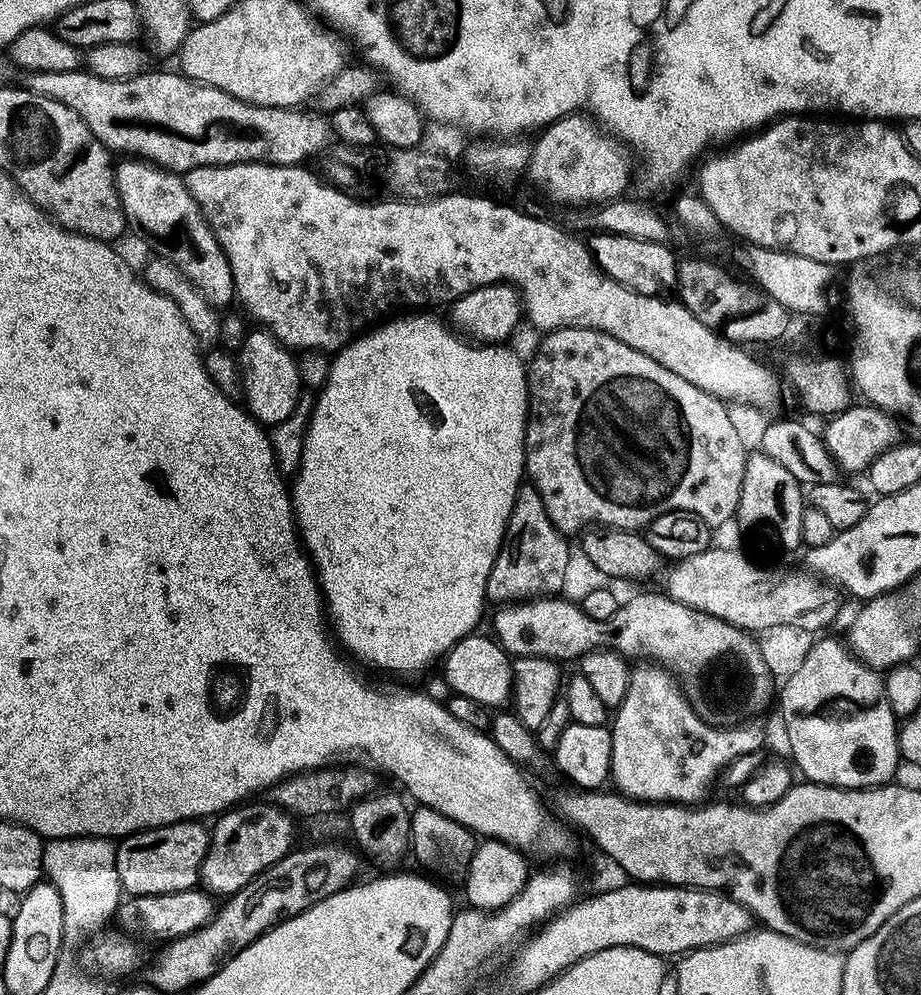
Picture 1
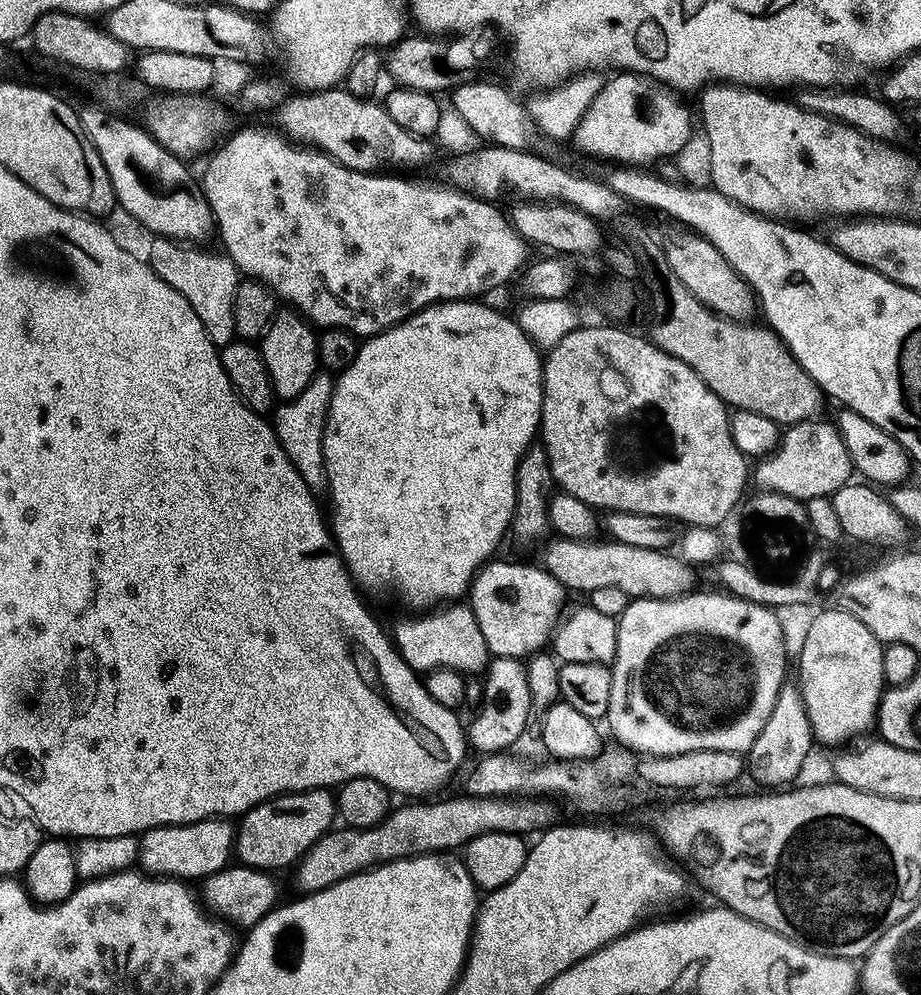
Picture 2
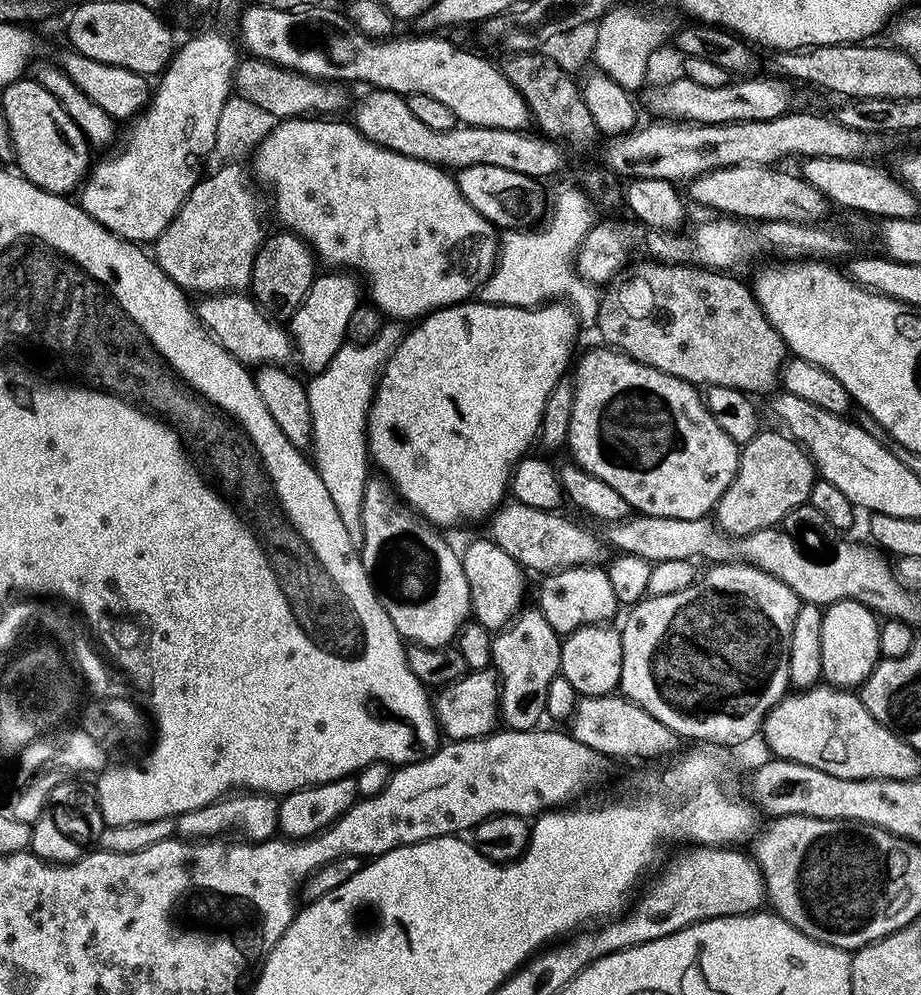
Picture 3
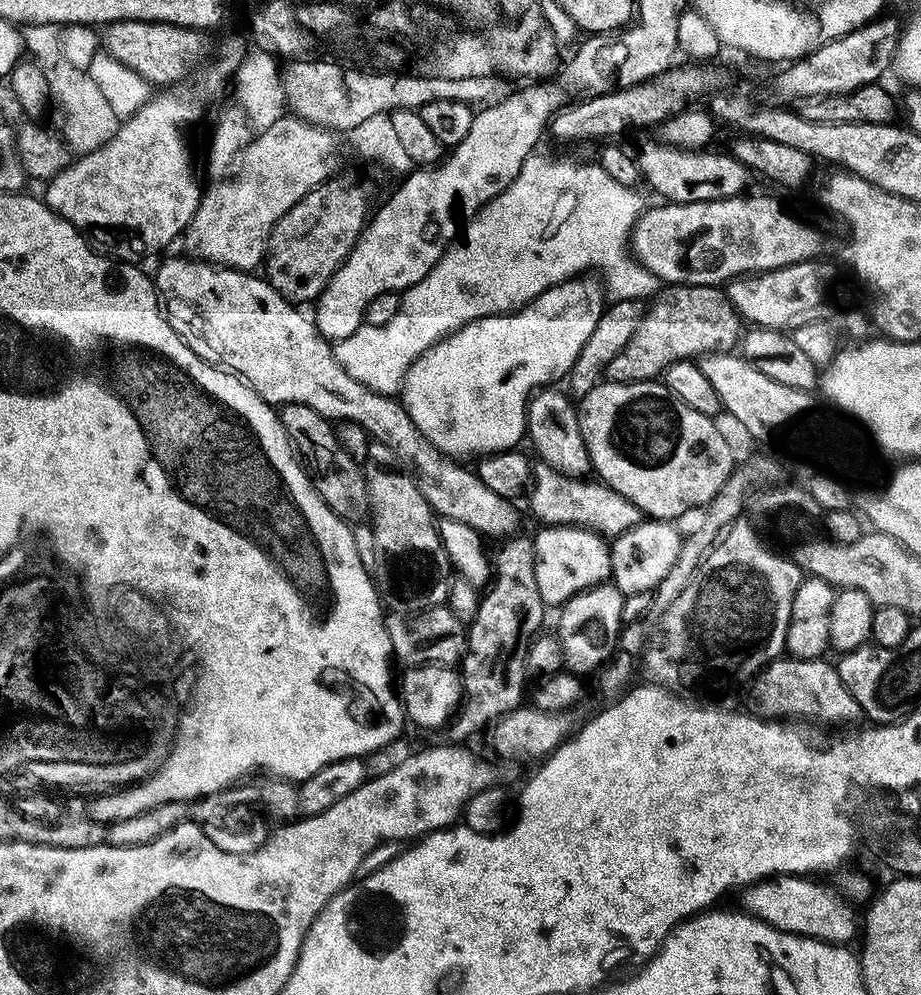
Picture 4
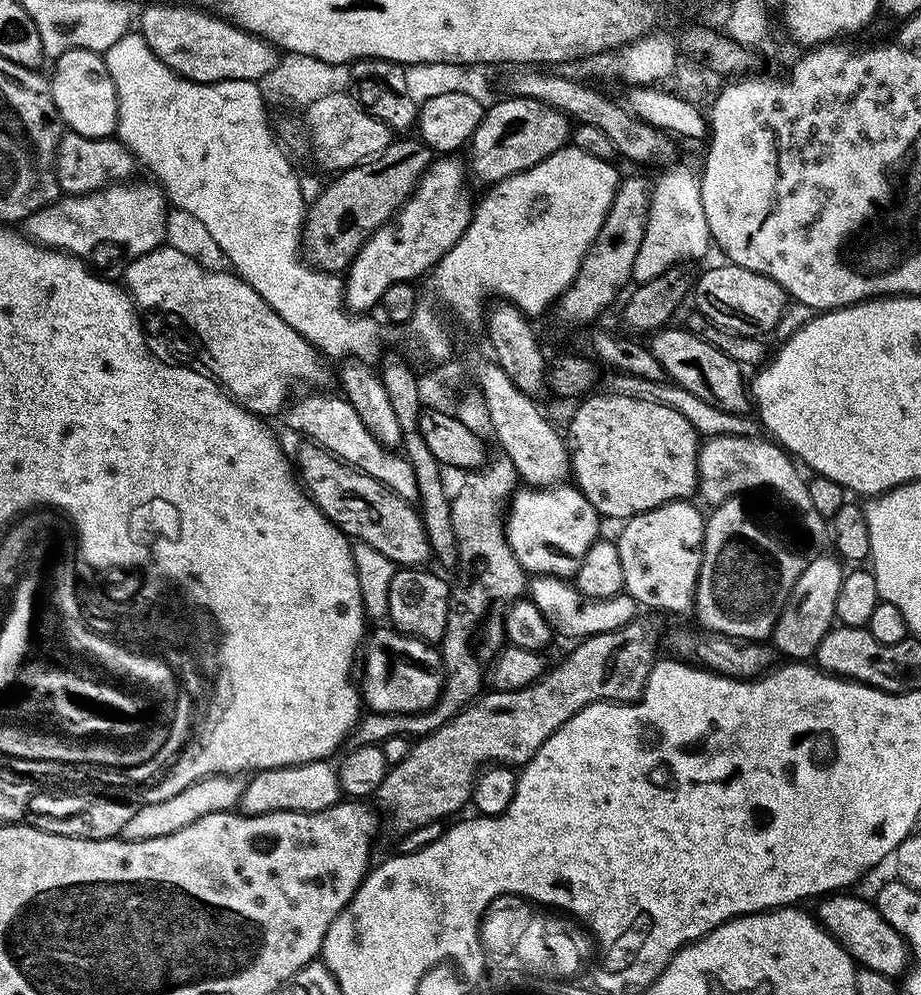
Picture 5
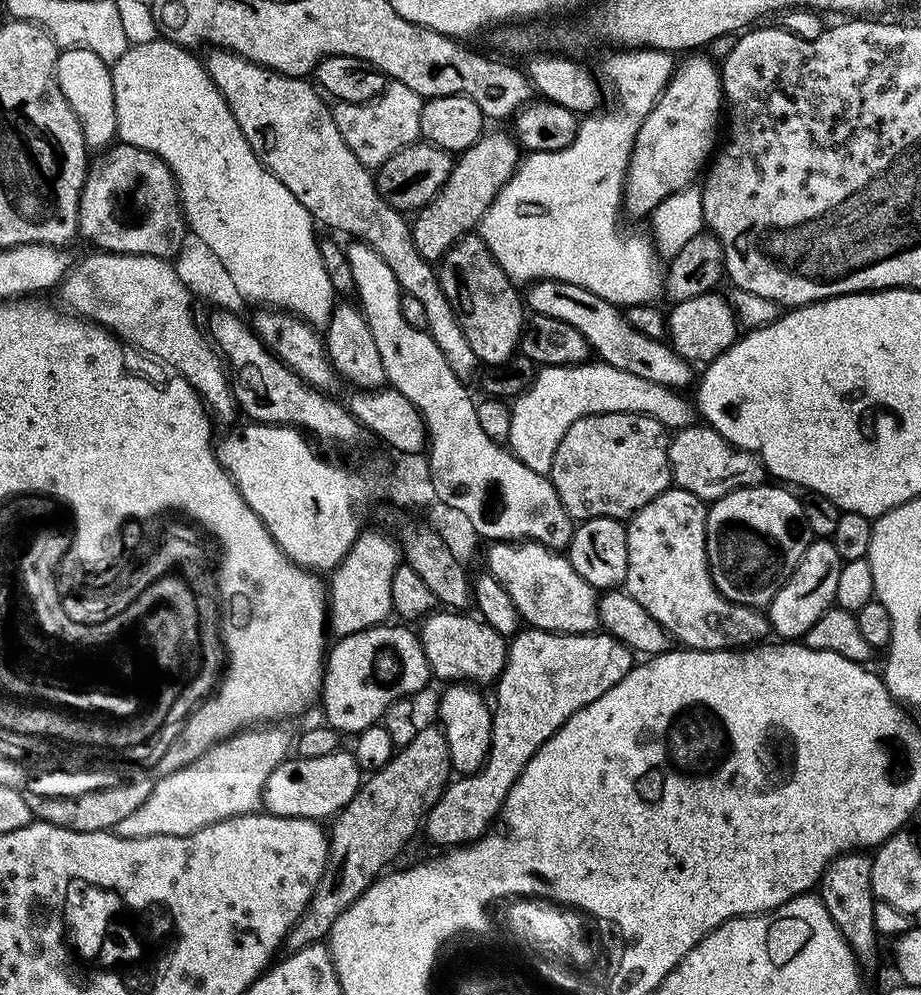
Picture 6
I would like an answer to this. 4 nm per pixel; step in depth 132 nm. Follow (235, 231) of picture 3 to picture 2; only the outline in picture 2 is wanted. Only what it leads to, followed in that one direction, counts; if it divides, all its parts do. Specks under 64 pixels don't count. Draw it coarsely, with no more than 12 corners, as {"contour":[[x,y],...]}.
{"contour":[[149,239],[146,263],[202,318],[237,339],[242,273],[223,251]]}

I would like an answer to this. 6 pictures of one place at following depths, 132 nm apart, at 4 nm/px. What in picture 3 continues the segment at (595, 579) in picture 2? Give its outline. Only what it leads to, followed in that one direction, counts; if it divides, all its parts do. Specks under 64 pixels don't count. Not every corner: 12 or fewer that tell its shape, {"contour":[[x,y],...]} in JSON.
{"contour":[[505,503],[492,543],[521,568],[596,566],[600,540],[560,516]]}

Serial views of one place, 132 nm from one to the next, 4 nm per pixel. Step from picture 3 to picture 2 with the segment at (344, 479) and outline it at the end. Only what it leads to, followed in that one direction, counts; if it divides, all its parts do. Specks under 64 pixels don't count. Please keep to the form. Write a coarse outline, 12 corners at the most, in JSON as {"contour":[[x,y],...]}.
{"contour":[[317,371],[281,403],[274,427],[308,487],[328,483],[324,421],[333,377]]}

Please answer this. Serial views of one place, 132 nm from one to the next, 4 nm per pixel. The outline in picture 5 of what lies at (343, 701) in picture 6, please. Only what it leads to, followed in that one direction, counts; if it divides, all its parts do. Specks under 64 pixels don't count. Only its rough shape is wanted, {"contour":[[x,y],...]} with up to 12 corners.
{"contour":[[385,626],[366,640],[362,700],[424,712],[444,689],[435,647]]}

